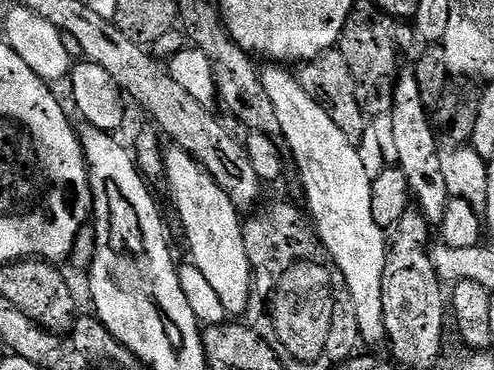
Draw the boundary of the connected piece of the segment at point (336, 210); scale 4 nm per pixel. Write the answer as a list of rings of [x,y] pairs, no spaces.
[[[272,64],[267,67],[269,70],[261,69],[259,71],[260,75],[260,83],[262,84],[262,88],[266,92],[266,96],[270,98],[270,104],[274,106],[274,116],[278,116],[278,128],[280,129],[280,138],[282,139],[283,145],[286,147],[288,145],[288,150],[290,153],[292,153],[292,158],[294,161],[296,161],[296,170],[298,173],[300,173],[300,186],[302,189],[304,189],[304,194],[306,197],[308,197],[308,210],[307,213],[310,215],[310,222],[311,225],[314,227],[314,233],[320,243],[321,246],[324,247],[325,250],[328,252],[328,257],[331,258],[332,263],[334,263],[338,269],[342,272],[342,276],[346,280],[346,284],[348,285],[348,291],[350,292],[350,296],[352,297],[352,303],[356,305],[356,319],[358,320],[358,328],[360,329],[360,337],[363,339],[363,341],[366,343],[368,342],[381,342],[383,343],[385,341],[386,335],[384,333],[384,321],[382,320],[382,272],[384,271],[384,255],[386,253],[386,234],[385,231],[381,230],[380,226],[378,224],[374,224],[374,212],[370,212],[370,192],[372,191],[372,180],[370,177],[366,176],[365,169],[362,168],[362,163],[360,161],[359,152],[357,150],[357,147],[354,145],[353,139],[348,138],[343,132],[342,128],[338,128],[338,124],[334,124],[334,120],[330,120],[330,116],[327,112],[324,111],[324,109],[321,108],[321,106],[318,105],[314,99],[305,92],[302,87],[300,87],[300,79],[297,77],[295,73],[292,74],[290,71],[291,69],[288,68],[281,68],[279,65]]]

